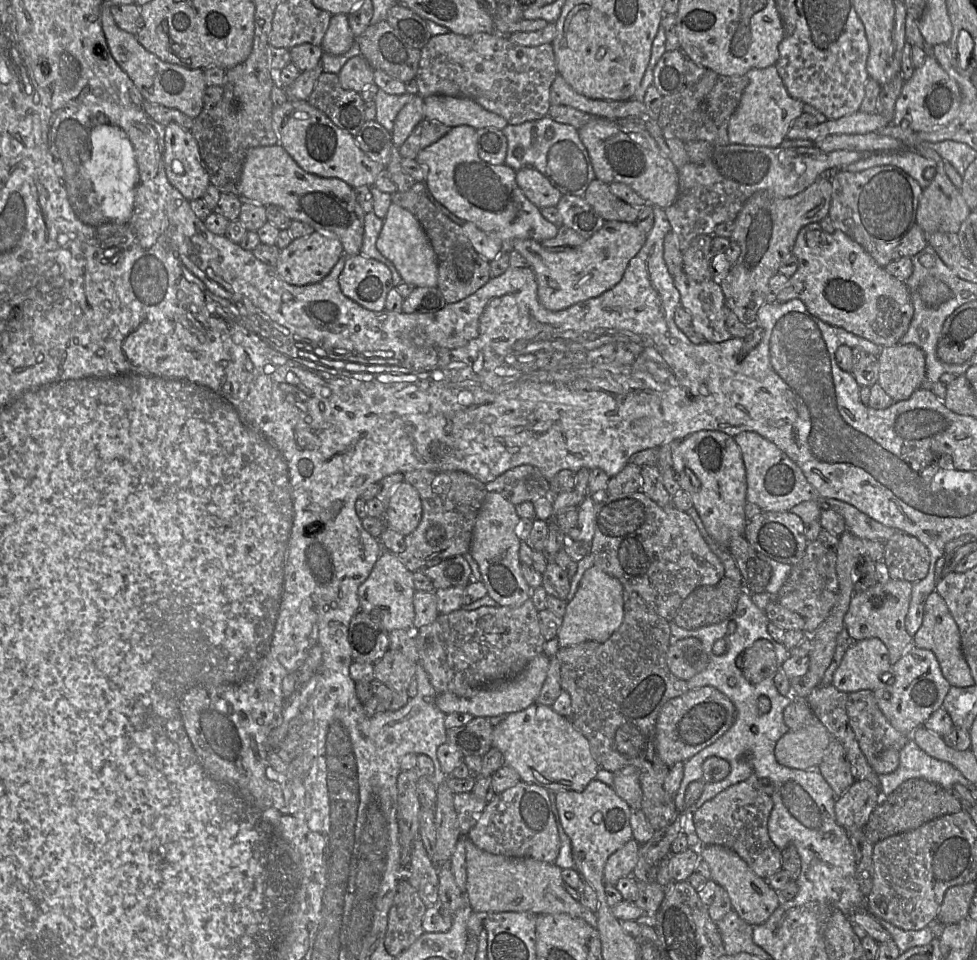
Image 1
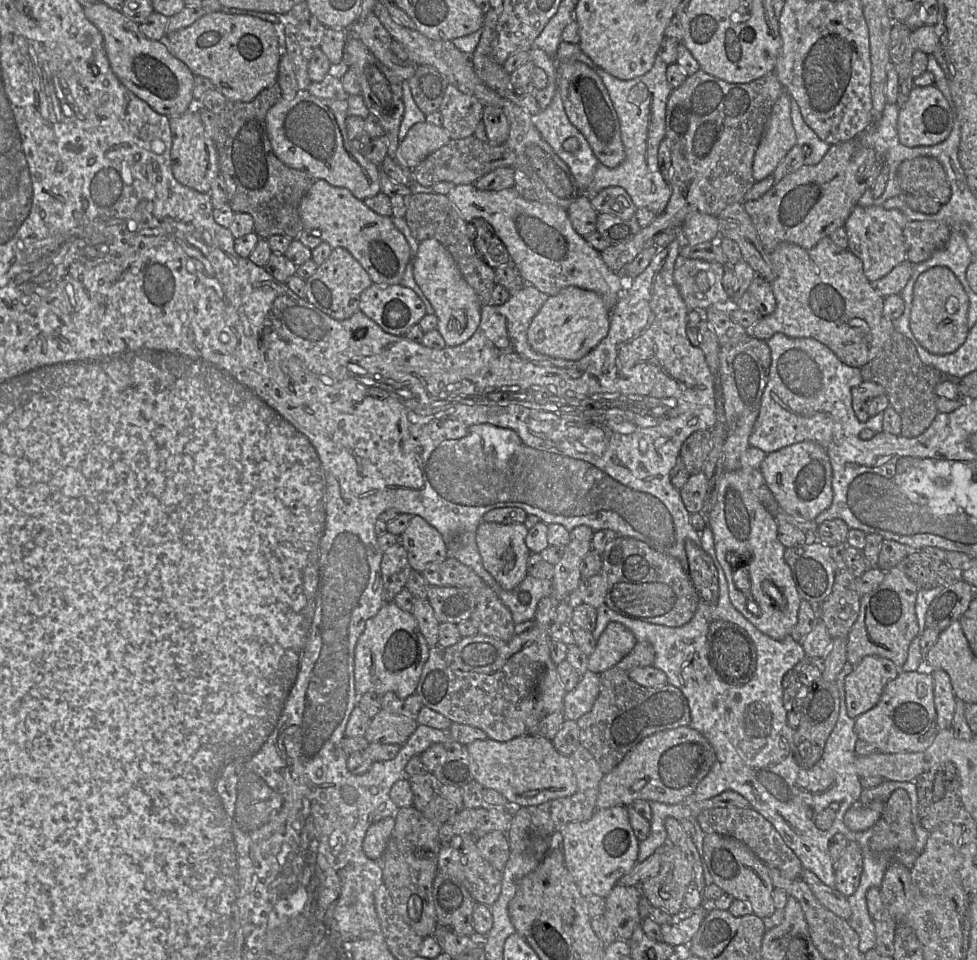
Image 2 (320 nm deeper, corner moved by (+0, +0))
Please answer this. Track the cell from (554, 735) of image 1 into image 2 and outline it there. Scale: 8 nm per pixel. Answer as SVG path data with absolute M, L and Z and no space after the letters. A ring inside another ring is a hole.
M533 734L506 742L487 738L466 745L473 779L483 788L496 790L513 806L536 806L568 797L577 791L577 782L568 757L559 753L551 740Z

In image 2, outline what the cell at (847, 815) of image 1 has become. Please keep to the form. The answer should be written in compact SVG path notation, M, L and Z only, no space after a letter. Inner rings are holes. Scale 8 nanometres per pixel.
M850 841L835 864L835 889L846 897L852 895L860 883L862 870L861 848L855 841Z

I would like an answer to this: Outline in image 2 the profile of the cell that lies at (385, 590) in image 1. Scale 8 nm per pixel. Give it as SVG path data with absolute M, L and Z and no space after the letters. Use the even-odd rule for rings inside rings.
M394 601L385 602L378 611L378 613L367 620L365 628L356 643L355 653L354 653L354 680L355 680L355 687L357 692L357 703L359 696L369 692L376 693L378 695L384 695L387 692L393 692L401 699L404 699L416 693L417 684L419 682L424 664L429 657L429 650L430 650L430 646L428 646L426 639L421 633L418 622L413 616L413 614L400 609Z

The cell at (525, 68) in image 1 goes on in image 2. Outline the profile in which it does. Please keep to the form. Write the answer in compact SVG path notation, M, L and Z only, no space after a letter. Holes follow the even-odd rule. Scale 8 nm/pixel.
M451 84L446 87L439 112L442 117L442 127L448 133L450 140L474 135L479 123L483 123L482 104Z

